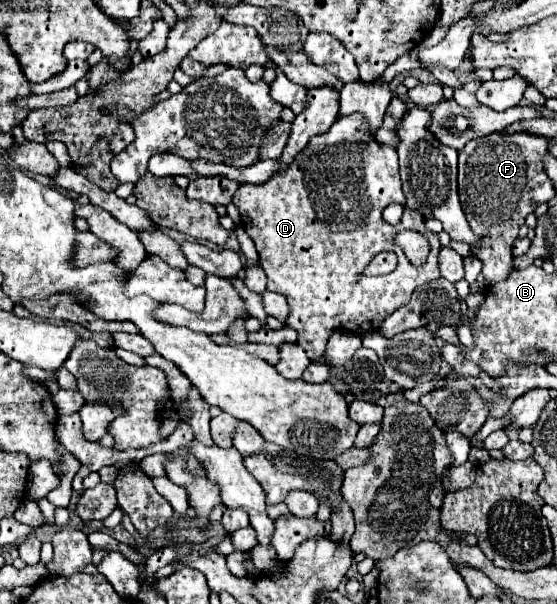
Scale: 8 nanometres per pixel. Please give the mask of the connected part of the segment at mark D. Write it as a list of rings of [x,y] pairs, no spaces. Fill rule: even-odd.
[[[360,114],[338,118],[326,134],[314,136],[308,142],[308,146],[294,158],[292,166],[288,166],[280,178],[270,178],[264,184],[244,184],[232,200],[240,210],[246,234],[256,244],[260,264],[268,276],[268,290],[286,296],[290,308],[286,326],[298,332],[298,344],[308,352],[310,360],[318,360],[324,354],[324,346],[332,330],[348,330],[358,336],[376,332],[380,322],[408,302],[416,288],[440,278],[438,234],[424,228],[424,218],[416,210],[404,208],[402,220],[396,226],[384,222],[382,210],[388,204],[406,204],[400,188],[396,150],[378,144],[374,138],[364,138],[364,130],[368,130],[368,126],[364,126],[364,118],[360,118]],[[400,230],[416,230],[428,238],[430,254],[424,264],[412,264],[392,242],[392,236]],[[380,252],[394,252],[398,256],[396,270],[380,278],[362,276],[364,268]]]

